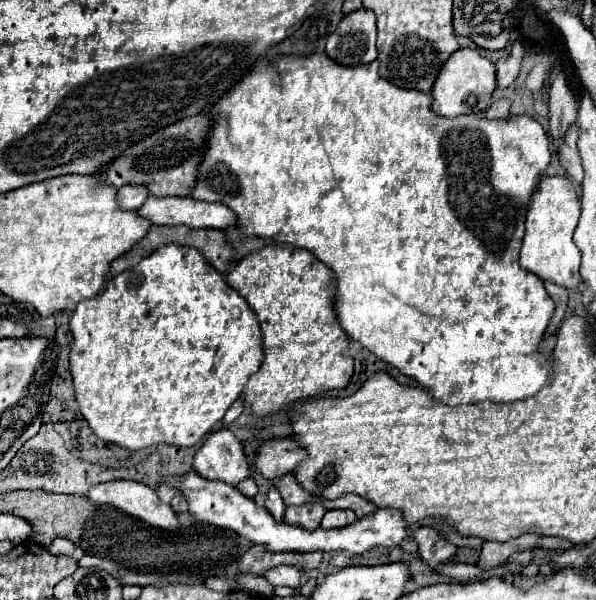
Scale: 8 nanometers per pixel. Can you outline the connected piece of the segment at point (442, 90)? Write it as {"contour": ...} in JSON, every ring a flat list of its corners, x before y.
{"contour":[[459,48,451,54,445,66,439,70,435,84,431,88,433,112,439,116,461,116,461,114,481,114,491,104,491,94,495,90,495,66,483,58,475,48]]}

